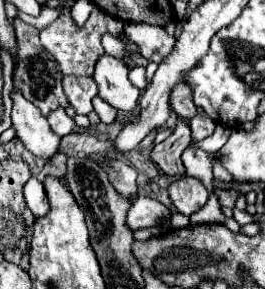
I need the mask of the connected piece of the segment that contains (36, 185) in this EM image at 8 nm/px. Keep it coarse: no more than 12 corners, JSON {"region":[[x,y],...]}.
{"region":[[31,177],[23,189],[25,203],[35,217],[49,213],[43,183]]}

